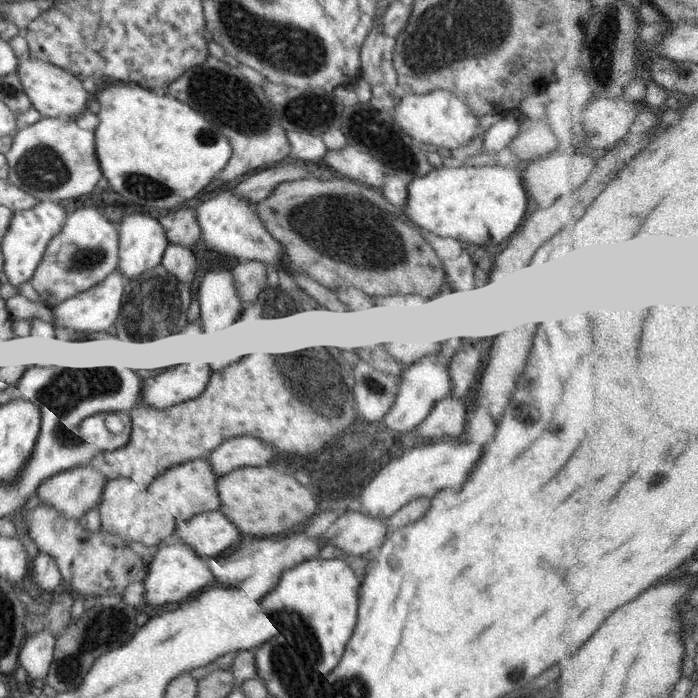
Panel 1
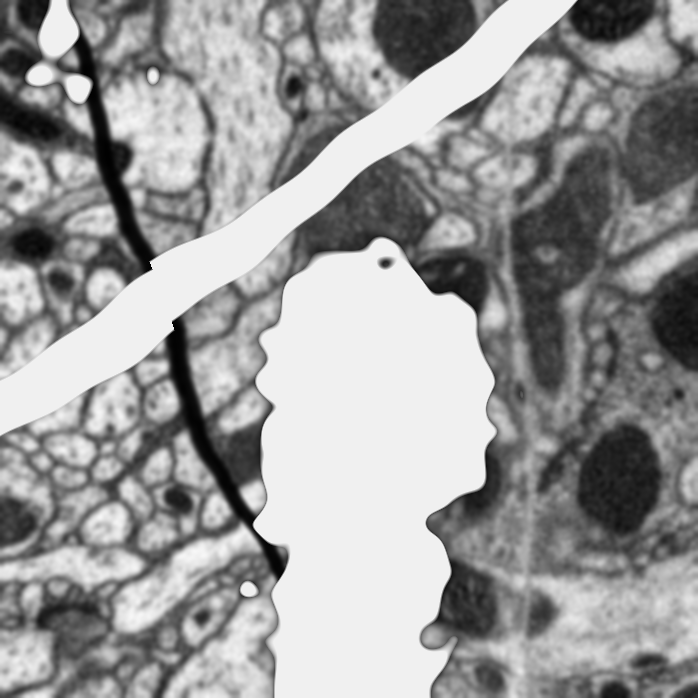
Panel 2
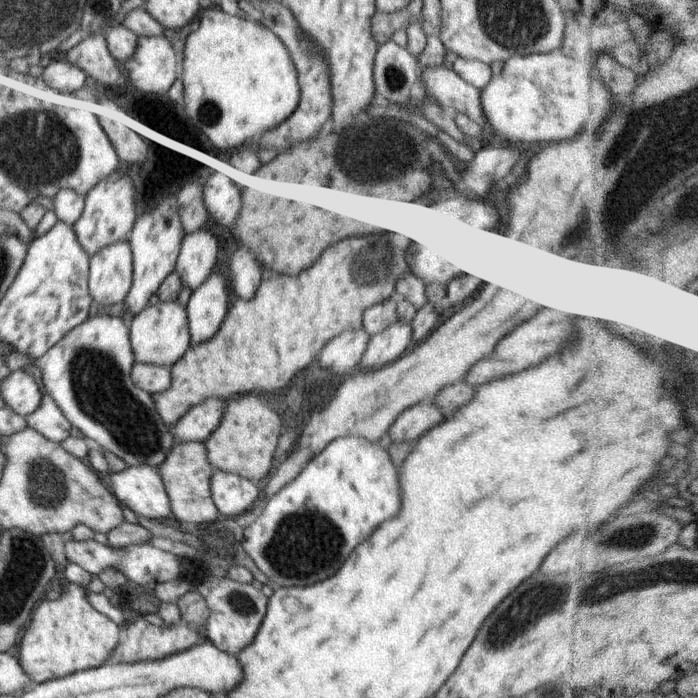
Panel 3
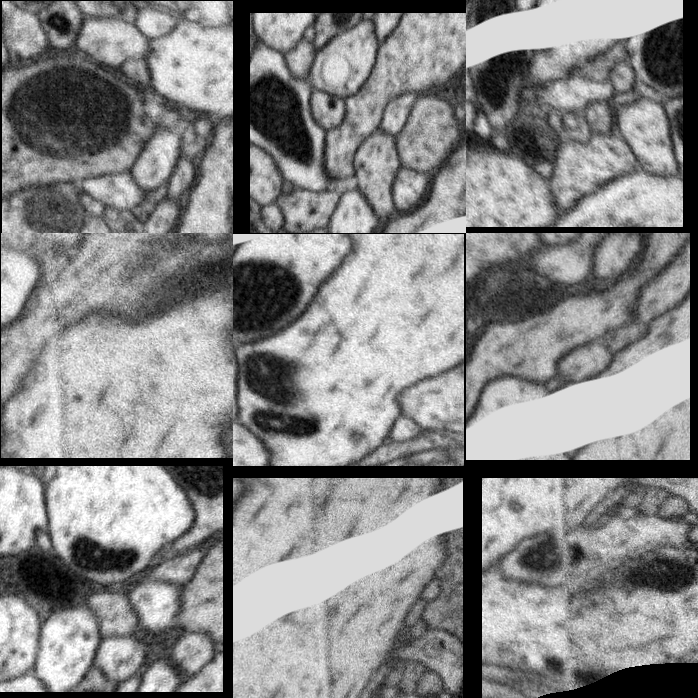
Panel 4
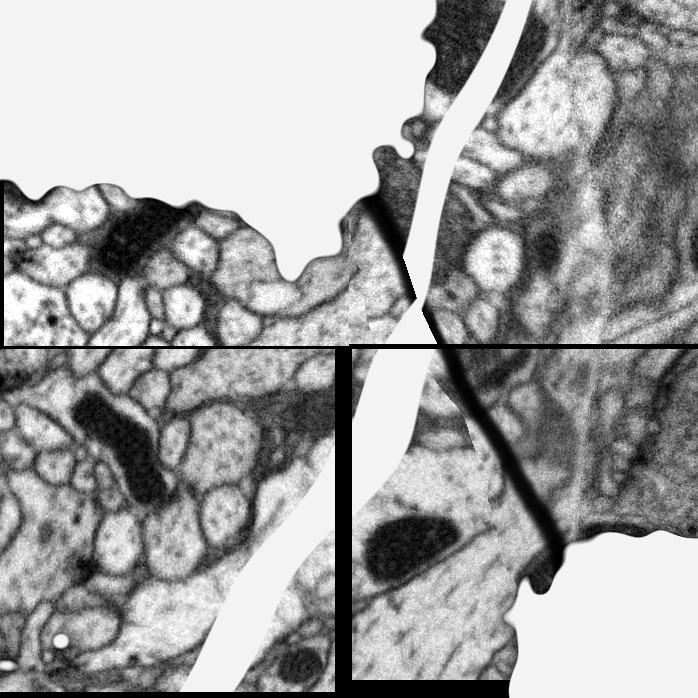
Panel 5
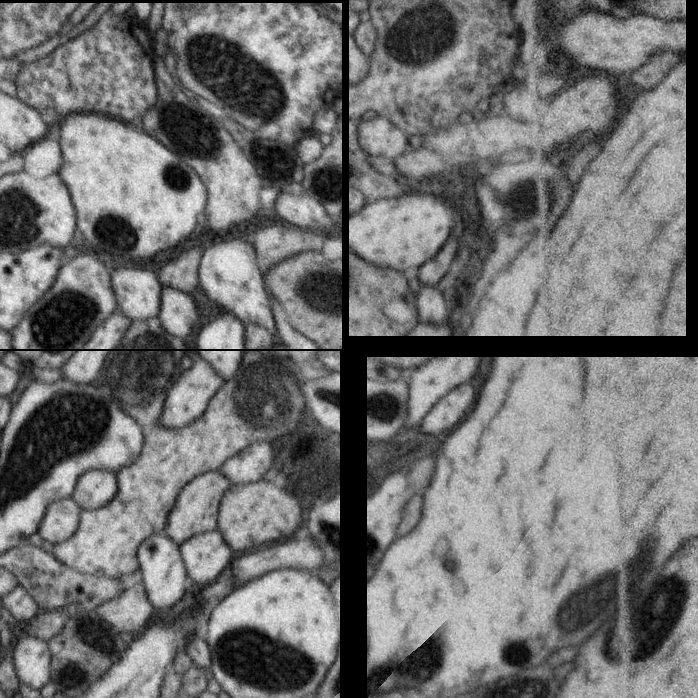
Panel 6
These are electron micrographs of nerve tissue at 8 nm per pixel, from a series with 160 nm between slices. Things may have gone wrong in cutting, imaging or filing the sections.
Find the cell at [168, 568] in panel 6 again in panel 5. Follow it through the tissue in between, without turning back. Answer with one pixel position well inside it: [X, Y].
[118, 540]

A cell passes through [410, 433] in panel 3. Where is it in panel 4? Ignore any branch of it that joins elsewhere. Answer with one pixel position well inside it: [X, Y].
[580, 364]

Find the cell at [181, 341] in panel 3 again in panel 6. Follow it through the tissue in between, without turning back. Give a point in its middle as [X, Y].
[187, 400]

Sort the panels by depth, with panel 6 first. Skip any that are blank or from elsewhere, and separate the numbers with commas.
6, 1, 4, 3, 5, 2

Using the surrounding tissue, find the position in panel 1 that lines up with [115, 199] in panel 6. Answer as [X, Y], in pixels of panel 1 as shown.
[134, 153]

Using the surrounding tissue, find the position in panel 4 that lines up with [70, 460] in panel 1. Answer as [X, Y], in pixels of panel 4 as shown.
[266, 139]

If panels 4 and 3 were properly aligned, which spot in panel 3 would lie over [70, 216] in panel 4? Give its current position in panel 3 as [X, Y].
[356, 286]

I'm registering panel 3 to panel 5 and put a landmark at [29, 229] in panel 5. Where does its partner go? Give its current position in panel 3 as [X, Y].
[64, 197]

